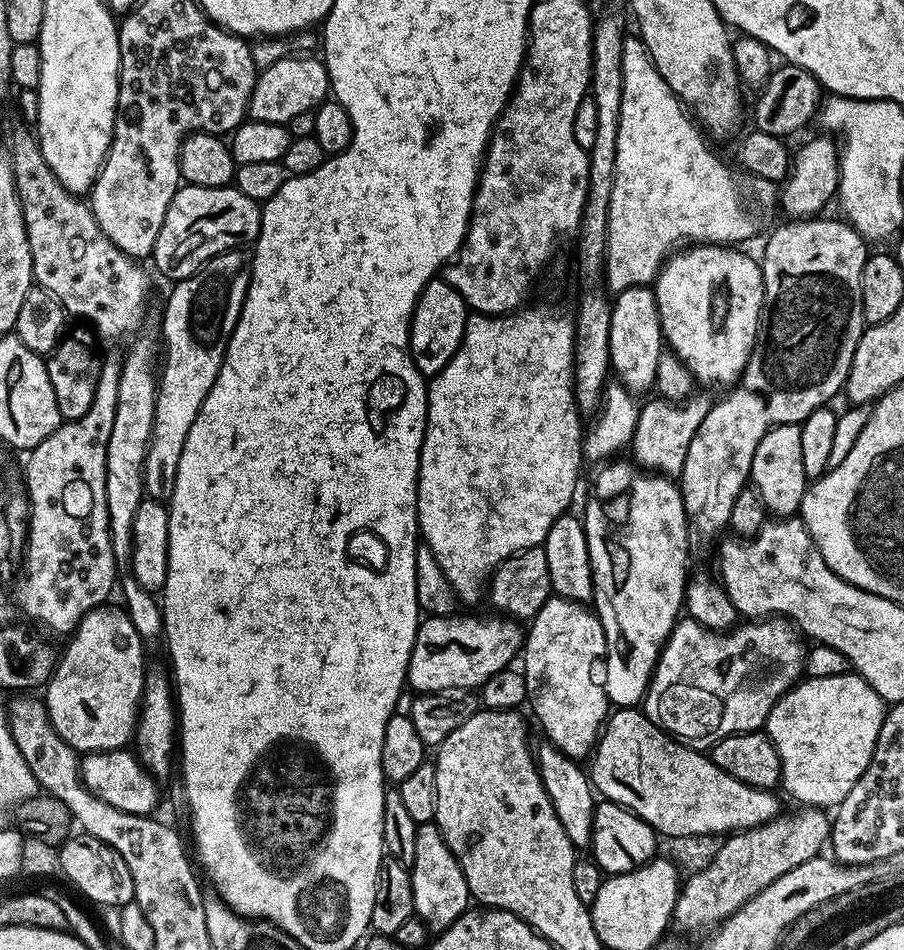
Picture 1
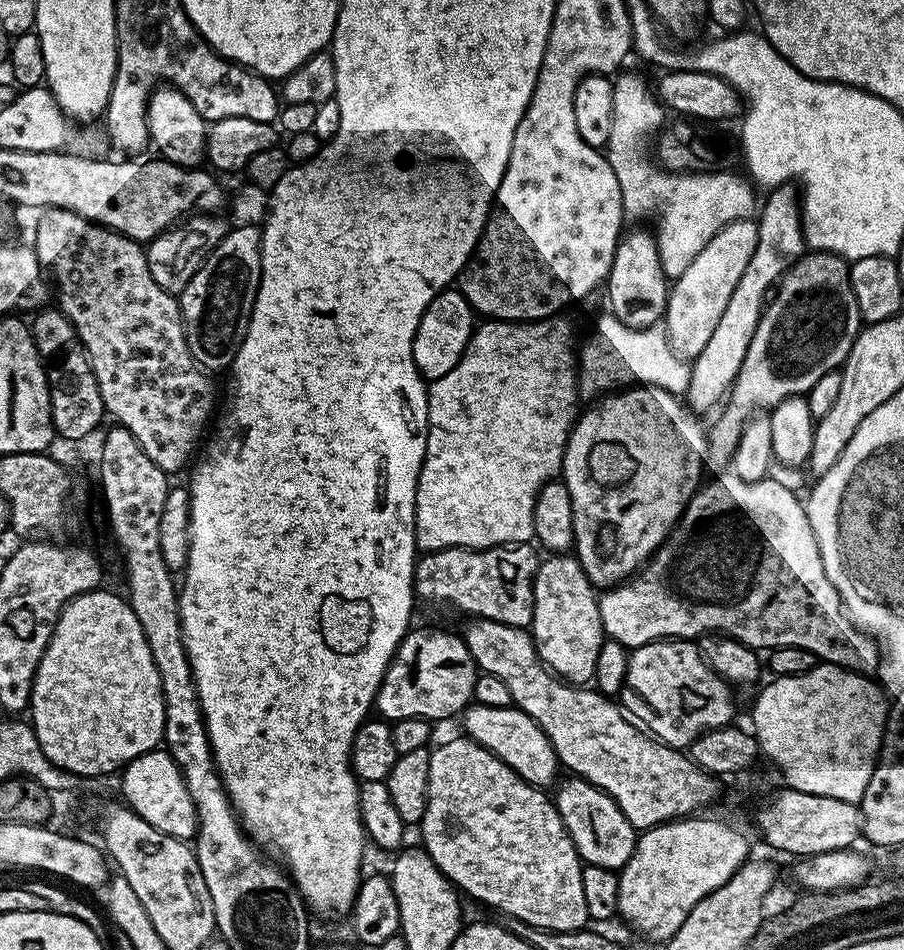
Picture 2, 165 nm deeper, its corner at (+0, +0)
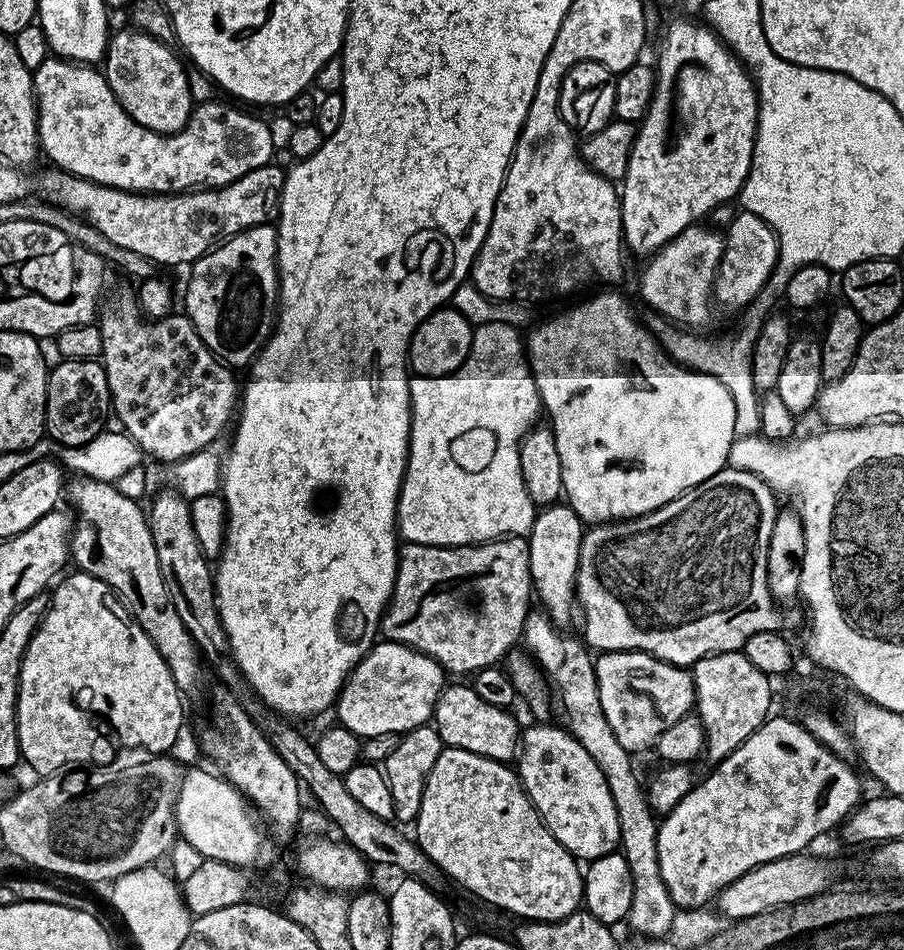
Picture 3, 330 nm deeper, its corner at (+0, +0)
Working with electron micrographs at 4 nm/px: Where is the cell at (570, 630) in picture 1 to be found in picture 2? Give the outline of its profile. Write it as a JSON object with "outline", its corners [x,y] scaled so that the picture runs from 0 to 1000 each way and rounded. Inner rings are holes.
{"outline":[[[611,583],[596,591],[591,621],[591,646],[586,664],[597,689],[597,696],[621,716],[638,722],[656,719],[662,701],[662,688],[670,677],[664,634],[646,597],[633,583]]]}

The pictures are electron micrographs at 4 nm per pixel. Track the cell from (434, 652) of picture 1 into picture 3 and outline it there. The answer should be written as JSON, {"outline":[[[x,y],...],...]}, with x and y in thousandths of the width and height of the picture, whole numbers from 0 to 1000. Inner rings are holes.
{"outline":[[[421,673],[413,678],[412,683],[389,703],[389,707],[376,726],[376,732],[372,735],[369,751],[372,749],[373,756],[376,757],[373,759],[379,765],[386,766],[393,775],[399,777],[418,773],[457,771],[460,766],[470,765],[479,757],[482,740],[492,723],[493,708],[480,693],[448,678]]]}

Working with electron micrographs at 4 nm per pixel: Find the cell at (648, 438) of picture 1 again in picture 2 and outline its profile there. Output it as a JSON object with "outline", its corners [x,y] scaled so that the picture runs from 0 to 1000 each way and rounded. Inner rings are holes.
{"outline":[[[871,193],[863,198],[853,199],[846,206],[850,207],[846,211],[844,207],[836,232],[838,259],[835,260],[834,267],[831,268],[830,276],[826,277],[825,284],[822,285],[821,293],[812,304],[812,309],[808,312],[808,318],[804,319],[803,326],[800,327],[799,335],[795,336],[794,343],[785,355],[785,360],[763,383],[765,394],[759,414],[759,424],[771,436],[785,433],[792,424],[795,426],[806,416],[825,377],[825,368],[830,368],[834,347],[838,347],[841,331],[847,323],[847,313],[867,294],[868,286],[882,278],[892,265],[887,211],[882,199],[875,193]]]}

